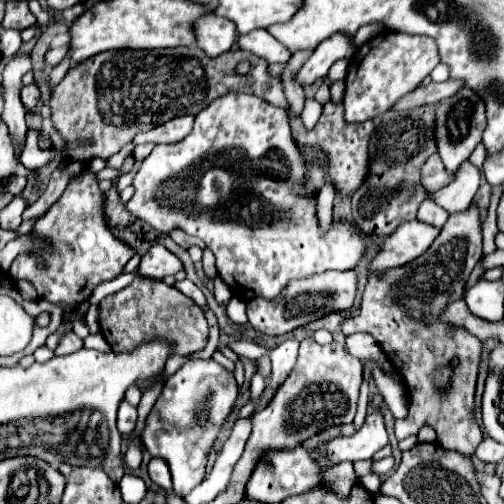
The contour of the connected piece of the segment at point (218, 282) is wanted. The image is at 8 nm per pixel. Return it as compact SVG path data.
M215 279L213 281L213 285L215 285L215 299L217 299L217 303L219 305L227 305L229 303L229 299L233 297L233 293L231 293L231 289L223 283L223 279Z

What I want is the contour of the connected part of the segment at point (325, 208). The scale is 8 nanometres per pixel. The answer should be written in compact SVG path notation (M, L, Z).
M325 185L321 193L317 195L317 217L323 233L331 227L331 217L333 217L333 201L335 201L335 189L331 185Z

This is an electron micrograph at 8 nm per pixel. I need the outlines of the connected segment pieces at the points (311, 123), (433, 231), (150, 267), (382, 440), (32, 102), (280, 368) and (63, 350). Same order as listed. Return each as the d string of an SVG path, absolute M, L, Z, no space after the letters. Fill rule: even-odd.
M305 99L305 107L301 111L301 119L303 119L303 123L305 123L307 129L315 127L319 115L321 115L321 105L315 99Z
M417 219L405 221L401 227L395 229L395 233L391 233L383 241L379 253L369 263L369 273L381 277L385 271L393 267L411 263L423 251L427 251L427 247L435 241L437 235L439 235L437 227L431 227Z
M153 245L141 259L139 263L139 271L147 277L165 277L165 275L175 275L177 271L181 271L183 265L181 261L167 251L163 245Z
M375 407L371 413L367 413L363 427L359 433L349 437L337 437L323 447L323 457L333 465L339 465L343 461L359 461L359 459L371 459L373 453L383 449L387 445L387 431L383 413L379 407Z
M35 83L21 89L21 101L23 101L23 107L27 111L33 111L35 109L35 105L39 103L39 97L41 97L41 93L39 93L39 87Z
M287 339L271 351L271 363L273 363L273 377L271 379L273 379L273 383L271 383L271 389L265 393L265 397L263 397L261 405L257 407L257 411L261 407L265 407L265 403L269 403L269 399L273 397L277 387L291 373L291 367L295 365L295 359L297 359L297 349L299 349L299 341L297 339Z
M67 331L61 335L59 339L59 345L55 349L55 355L69 355L69 353L75 353L83 347L83 341L73 333L73 331Z

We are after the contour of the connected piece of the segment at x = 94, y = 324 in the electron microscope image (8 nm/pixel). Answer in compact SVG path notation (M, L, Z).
M91 305L91 307L89 307L89 313L85 315L85 323L89 325L91 335L95 335L95 333L101 331L101 329L99 329L99 305Z

